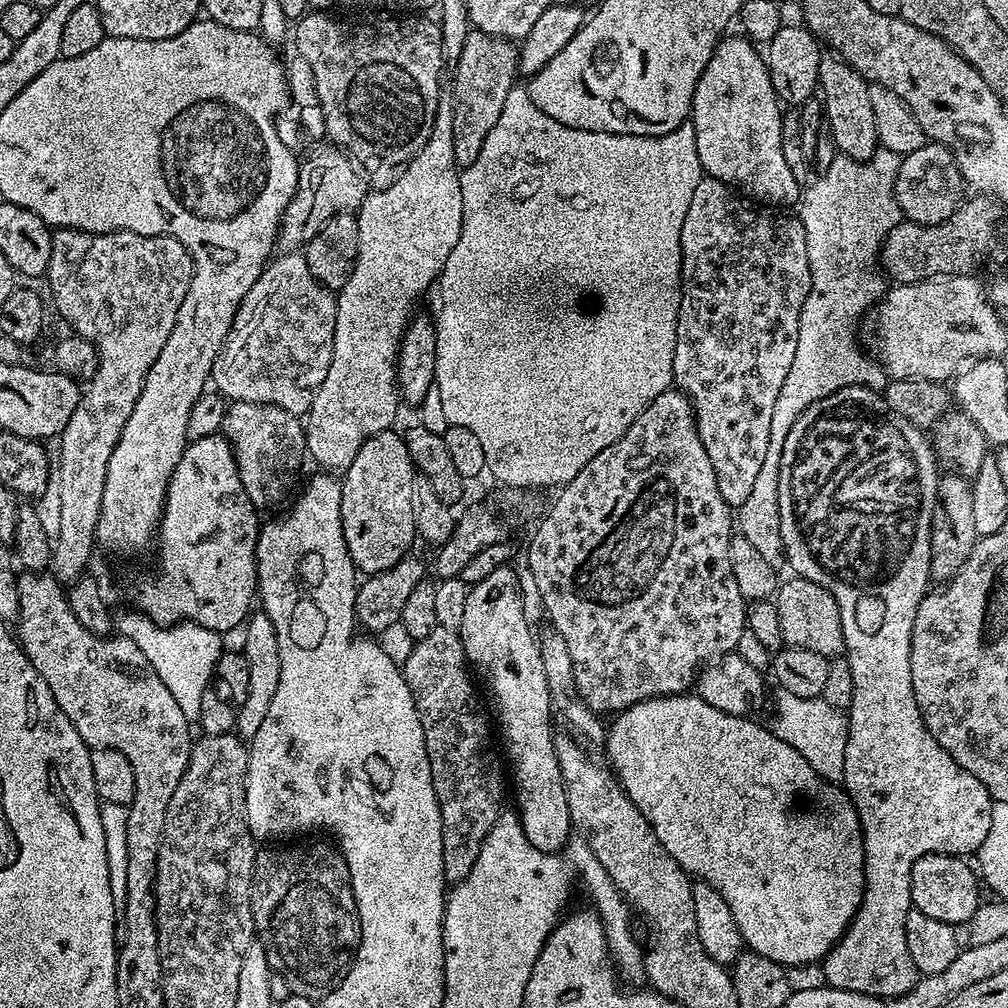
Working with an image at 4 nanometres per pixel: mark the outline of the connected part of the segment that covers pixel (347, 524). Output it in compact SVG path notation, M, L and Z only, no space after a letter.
M396 430L379 432L374 434L358 450L356 460L350 462L350 466L342 474L340 493L342 494L342 530L346 538L348 553L352 559L352 565L357 573L365 577L378 575L382 571L388 571L404 557L409 555L412 540L417 539L416 523L414 522L414 510L416 504L412 500L412 487L416 481L412 459L406 450L406 442L403 435Z

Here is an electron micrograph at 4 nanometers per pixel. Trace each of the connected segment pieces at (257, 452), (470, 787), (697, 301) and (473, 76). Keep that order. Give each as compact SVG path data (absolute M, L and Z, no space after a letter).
M233 400L224 414L222 435L232 445L236 469L248 501L257 510L272 508L288 496L296 484L296 475L306 461L305 425L295 412L287 412L273 404L247 404Z
M437 626L434 630L430 630L430 634L426 634L426 638L415 641L412 645L412 653L410 658L406 658L406 662L402 666L404 673L404 681L406 686L410 686L410 694L416 703L418 710L418 718L422 722L422 734L426 742L426 754L430 758L430 770L432 771L432 781L434 782L434 794L436 801L440 807L440 817L442 818L442 846L444 847L444 879L449 885L455 886L461 880L467 878L472 873L474 862L478 858L478 850L482 846L482 842L486 838L486 834L490 830L490 826L494 826L496 817L502 811L500 803L504 800L504 784L506 788L506 776L500 773L500 768L495 764L496 756L492 753L492 736L488 733L488 720L484 717L484 712L480 709L480 700L476 696L472 696L472 680L468 677L470 673L469 665L466 663L464 654L464 643L460 640L460 633L454 628L441 628Z
M701 178L698 186L694 186L690 207L686 209L686 218L682 218L682 234L680 235L682 295L676 315L672 378L675 387L692 402L696 429L702 438L702 446L706 454L710 454L710 466L714 466L714 474L718 478L718 490L729 508L738 510L746 502L746 498L750 498L750 490L754 490L758 470L762 470L762 462L766 462L766 450L770 446L770 422L774 422L774 402L778 402L778 390L782 390L782 382L786 382L786 374L790 374L790 365L794 362L794 350L798 350L800 315L802 306L812 289L812 275L810 274L810 254L806 246L806 230L802 226L799 215L775 216L772 213L775 211L765 210L751 203L743 204L732 192L735 191L720 180Z
M473 29L469 31L462 54L454 62L453 68L452 89L448 95L451 97L454 116L454 156L457 167L465 168L478 158L487 134L490 134L502 112L506 96L515 85L514 78L517 79L518 76L518 50L513 41Z

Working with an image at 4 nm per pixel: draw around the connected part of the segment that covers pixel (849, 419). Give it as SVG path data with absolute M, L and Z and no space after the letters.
M851 384L849 388L814 402L799 416L790 430L784 443L784 453L780 456L780 463L787 470L780 473L780 493L778 494L778 510L780 511L780 537L784 547L783 559L793 568L795 575L801 580L809 580L822 586L836 599L840 607L842 628L844 634L844 652L850 666L850 674L854 674L854 698L848 721L848 736L844 739L844 778L842 787L852 799L856 813L860 819L860 829L864 835L864 897L860 899L860 906L856 909L856 917L848 924L837 944L833 944L827 956L822 961L825 981L834 988L857 991L858 994L894 997L906 995L915 986L918 973L914 966L914 958L910 958L910 946L906 942L906 922L908 915L914 911L912 895L910 894L910 874L914 870L914 862L926 854L946 854L968 858L979 853L982 842L986 842L986 834L990 834L990 814L992 813L993 799L946 750L930 734L924 725L922 714L912 696L912 679L910 678L910 642L912 641L912 623L918 614L918 606L930 588L930 546L934 529L932 529L932 515L937 515L938 501L936 498L936 482L938 471L938 457L931 443L916 444L915 436L921 435L922 430L912 421L897 416L887 399L877 389L866 388L862 384Z

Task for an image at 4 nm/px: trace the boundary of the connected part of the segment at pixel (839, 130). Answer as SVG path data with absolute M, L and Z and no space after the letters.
M821 55L819 87L822 89L822 109L826 117L826 127L832 133L837 153L848 156L852 160L868 160L878 151L874 110L870 107L868 85L869 81L859 76L839 56Z

